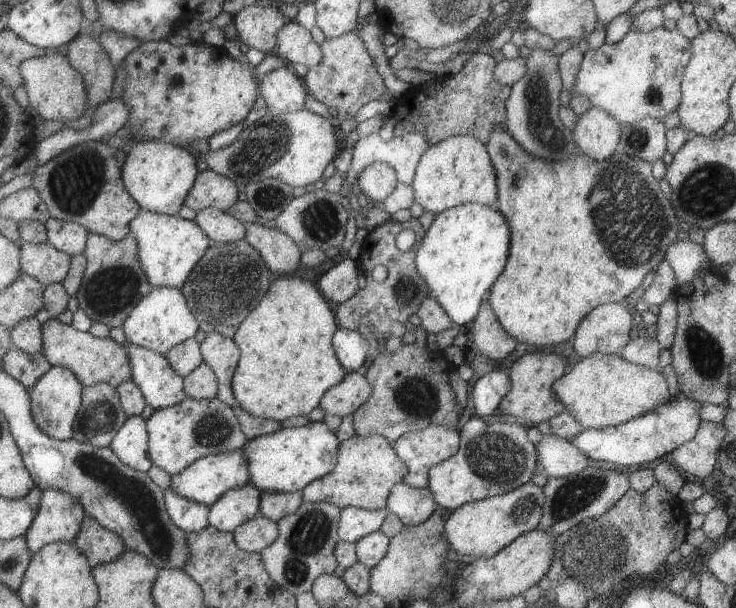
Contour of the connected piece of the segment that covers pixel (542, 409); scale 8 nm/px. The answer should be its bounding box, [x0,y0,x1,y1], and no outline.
[498,351,567,427]

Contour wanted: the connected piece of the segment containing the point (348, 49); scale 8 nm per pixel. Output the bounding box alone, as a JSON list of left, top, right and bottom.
[301,30,386,121]

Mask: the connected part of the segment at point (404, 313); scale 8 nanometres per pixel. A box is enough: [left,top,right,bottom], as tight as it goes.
[333,218,427,331]

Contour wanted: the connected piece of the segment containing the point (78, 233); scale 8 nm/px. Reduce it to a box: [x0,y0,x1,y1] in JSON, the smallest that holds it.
[43,217,89,256]

